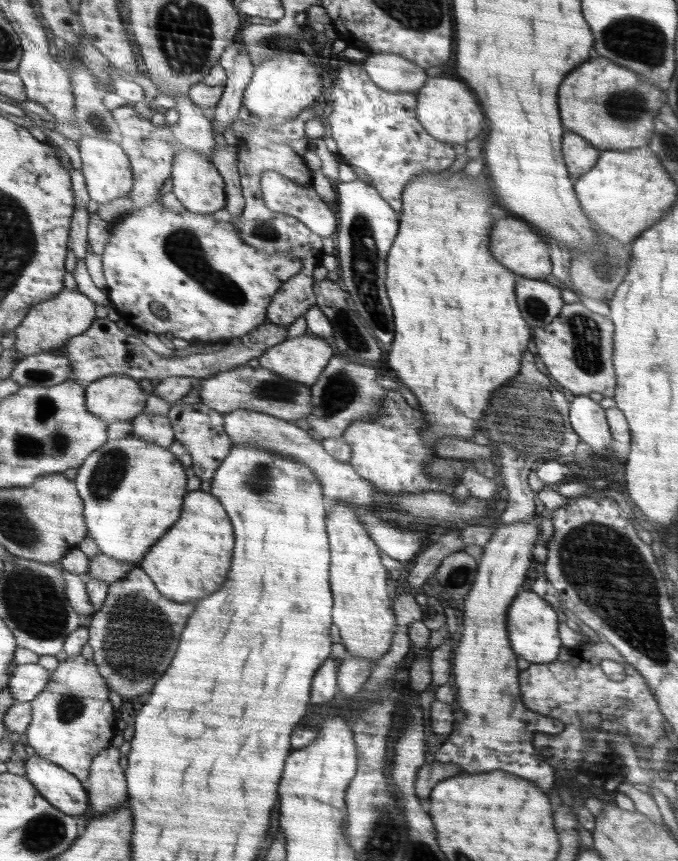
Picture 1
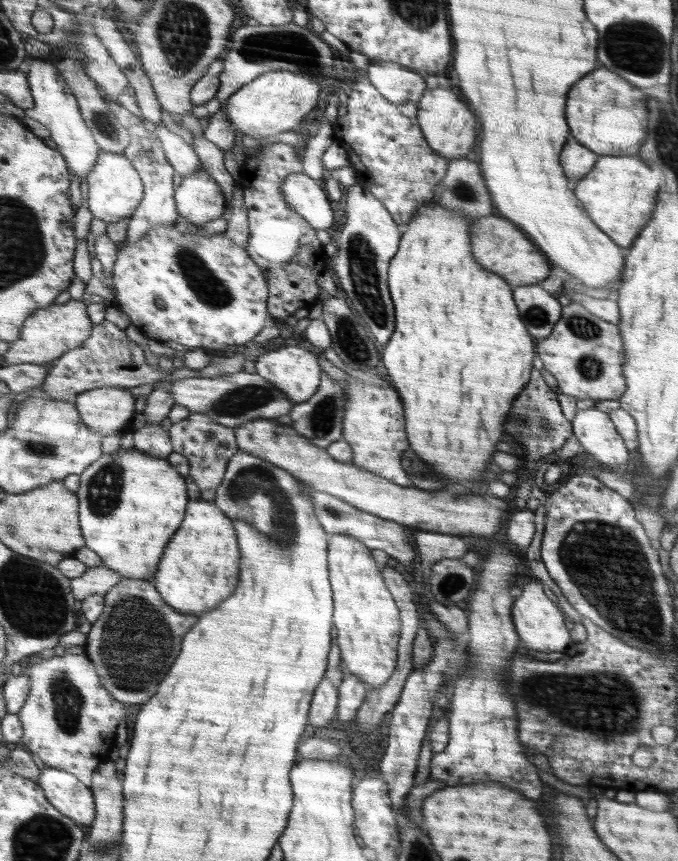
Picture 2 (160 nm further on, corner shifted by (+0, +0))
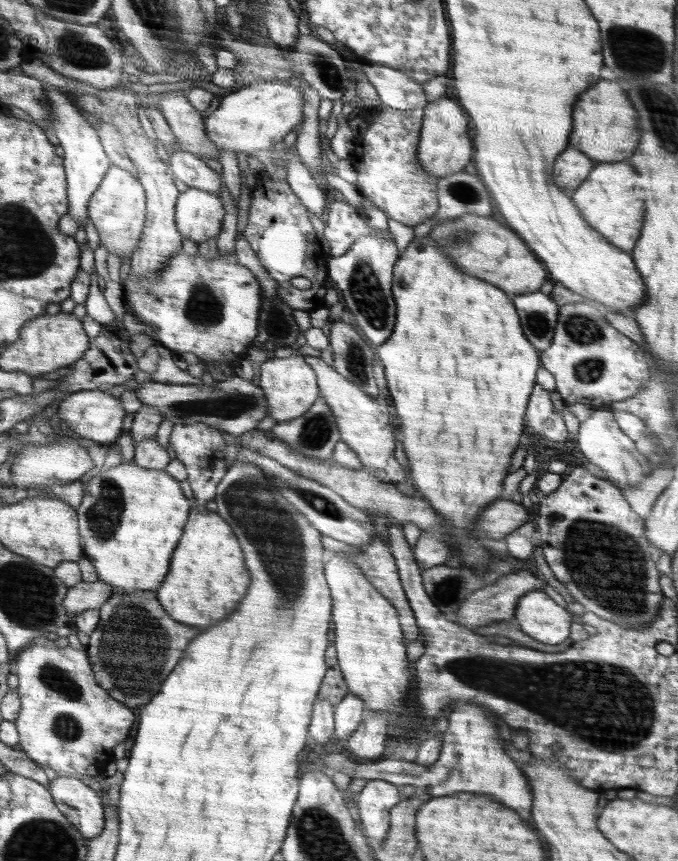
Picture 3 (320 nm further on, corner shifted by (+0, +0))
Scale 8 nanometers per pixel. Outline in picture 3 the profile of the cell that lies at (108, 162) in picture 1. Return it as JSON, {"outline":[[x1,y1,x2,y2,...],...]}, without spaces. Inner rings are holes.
{"outline":[[112,164,107,175,104,176,103,183,99,185,98,191,88,203,89,218,99,234,102,246,108,253,117,255,120,259,131,259,146,226,146,206,146,190,143,189,139,178,127,172,127,169]]}

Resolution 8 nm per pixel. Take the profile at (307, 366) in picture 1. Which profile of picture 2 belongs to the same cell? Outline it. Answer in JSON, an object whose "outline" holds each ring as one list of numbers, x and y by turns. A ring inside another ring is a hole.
{"outline":[[300,345,281,347,278,350,267,350,255,362,255,367,260,376,271,381,276,388,294,401,294,406,306,402,318,391,322,382,322,373,316,354,304,349]]}

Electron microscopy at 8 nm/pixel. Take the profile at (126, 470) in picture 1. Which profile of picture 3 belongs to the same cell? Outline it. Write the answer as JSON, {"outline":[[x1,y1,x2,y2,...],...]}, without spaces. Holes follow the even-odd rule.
{"outline":[[122,462,108,471,100,471,90,479,77,508,80,508,79,535,84,536,84,544,88,544,88,552,82,555,92,561,99,580,111,584,114,593,156,590,164,582,172,552,190,514,190,504,184,498,175,477,164,469,144,468,135,462]]}

